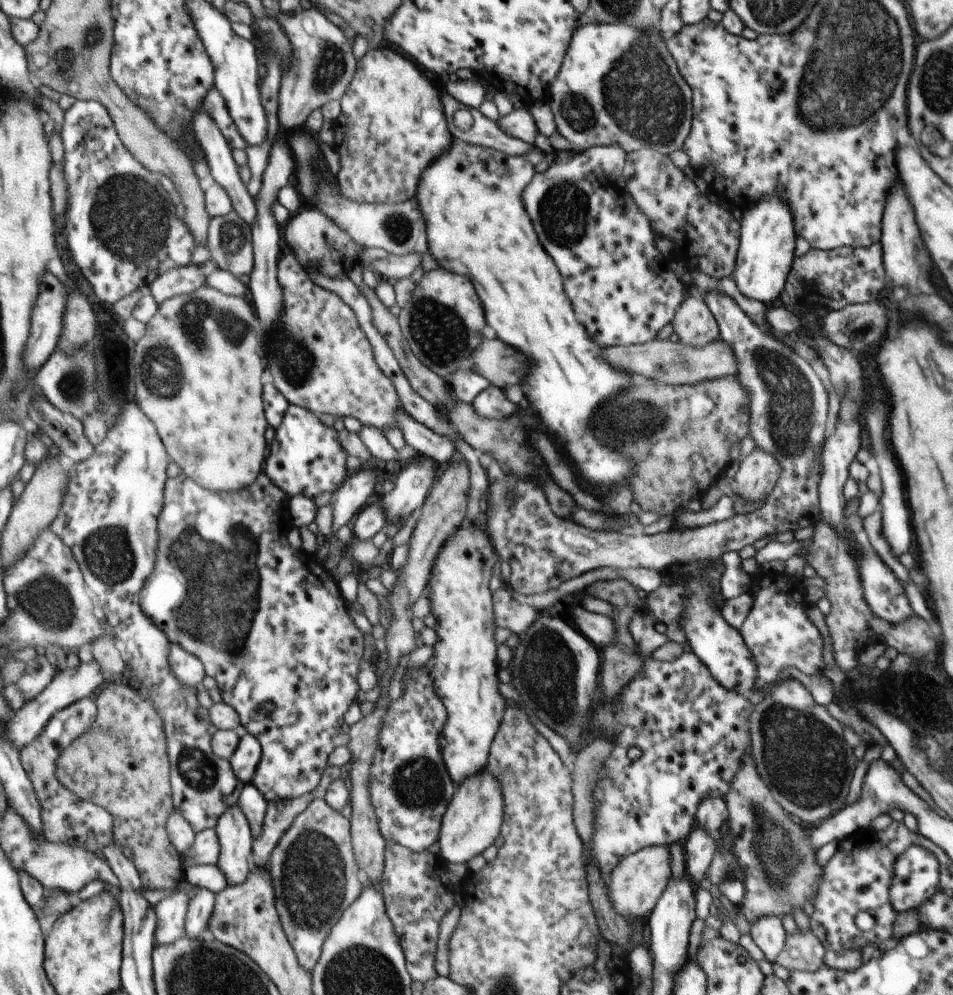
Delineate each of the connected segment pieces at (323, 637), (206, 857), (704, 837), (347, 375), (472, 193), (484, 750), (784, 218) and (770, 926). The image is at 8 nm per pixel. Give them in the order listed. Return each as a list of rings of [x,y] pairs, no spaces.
[[[264,473],[251,486],[241,488],[239,492],[231,492],[231,494],[207,490],[207,488],[199,486],[197,482],[189,480],[187,476],[169,478],[165,496],[163,514],[158,519],[158,532],[161,534],[158,561],[155,564],[155,571],[151,572],[151,577],[147,580],[146,587],[142,589],[140,597],[142,610],[155,624],[161,626],[172,644],[181,644],[182,648],[195,654],[206,665],[206,675],[217,680],[222,701],[235,708],[244,732],[250,733],[261,742],[262,760],[252,782],[267,798],[267,801],[310,795],[315,791],[315,788],[319,787],[319,784],[322,784],[323,774],[330,766],[331,752],[339,747],[349,746],[350,726],[347,726],[347,722],[345,722],[345,714],[351,708],[351,704],[358,701],[359,697],[359,680],[357,678],[359,678],[359,662],[363,656],[363,636],[361,636],[353,616],[349,614],[348,602],[341,594],[338,582],[327,572],[324,560],[322,562],[317,560],[315,554],[308,553],[303,548],[299,550],[291,548],[291,544],[287,540],[287,533],[293,527],[292,521],[291,519],[288,521],[279,519],[279,509],[282,505],[288,505],[289,497]]]
[[[215,829],[203,830],[195,834],[195,842],[185,852],[178,852],[182,856],[184,866],[188,869],[197,865],[217,865],[221,856],[219,834]]]
[[[697,825],[690,831],[685,842],[685,875],[698,884],[705,878],[709,869],[713,854],[715,854],[715,840]]]
[[[294,253],[282,256],[279,262],[278,280],[285,296],[284,312],[279,326],[264,332],[263,356],[267,354],[269,370],[275,378],[279,391],[290,404],[298,405],[312,412],[336,416],[350,416],[359,420],[360,426],[373,426],[381,434],[386,427],[396,427],[394,411],[401,407],[397,392],[389,378],[379,372],[369,352],[369,342],[359,328],[359,318],[353,308],[341,300],[341,296],[317,286],[309,278],[305,269]]]
[[[455,139],[454,146],[443,156],[443,160],[435,160],[427,172],[422,172],[422,176],[423,186],[419,184],[413,199],[418,202],[425,220],[428,252],[441,269],[447,268],[447,272],[459,272],[461,276],[471,276],[471,280],[475,280],[475,288],[479,288],[479,300],[483,300],[483,308],[487,308],[487,326],[495,330],[495,336],[501,342],[507,342],[513,348],[519,348],[519,352],[531,356],[533,366],[525,378],[525,396],[537,410],[541,424],[557,436],[575,468],[591,484],[615,486],[615,482],[621,484],[623,480],[629,480],[636,470],[629,470],[631,466],[627,460],[623,460],[623,456],[599,444],[593,438],[587,422],[599,404],[609,400],[619,390],[631,386],[637,379],[621,368],[619,372],[613,370],[609,366],[611,362],[606,357],[605,360],[601,358],[606,356],[604,348],[578,320],[563,291],[559,270],[539,246],[522,204],[523,188],[534,179],[533,166],[525,156],[507,156],[488,147]]]
[[[483,524],[467,526],[454,530],[453,536],[437,552],[433,560],[433,568],[427,582],[425,594],[431,612],[435,616],[435,633],[437,640],[433,644],[433,654],[426,665],[430,668],[430,677],[434,682],[434,689],[443,704],[447,704],[447,711],[451,712],[451,720],[447,720],[447,728],[443,728],[443,760],[447,760],[447,773],[451,772],[451,781],[459,785],[483,772],[486,768],[489,746],[498,733],[498,725],[502,721],[505,711],[505,700],[497,690],[499,680],[498,668],[495,664],[496,647],[493,642],[493,608],[491,608],[491,592],[485,586],[491,576],[491,568],[495,564],[495,554],[490,538],[483,530]]]
[[[766,196],[758,203],[742,210],[740,221],[738,253],[735,256],[734,272],[730,279],[737,290],[751,300],[760,301],[769,306],[779,292],[783,290],[785,278],[789,278],[791,260],[793,260],[793,242],[795,242],[794,218],[789,206],[781,198]]]
[[[764,916],[749,926],[749,936],[763,954],[765,961],[774,963],[777,954],[783,950],[786,933],[780,918]]]

